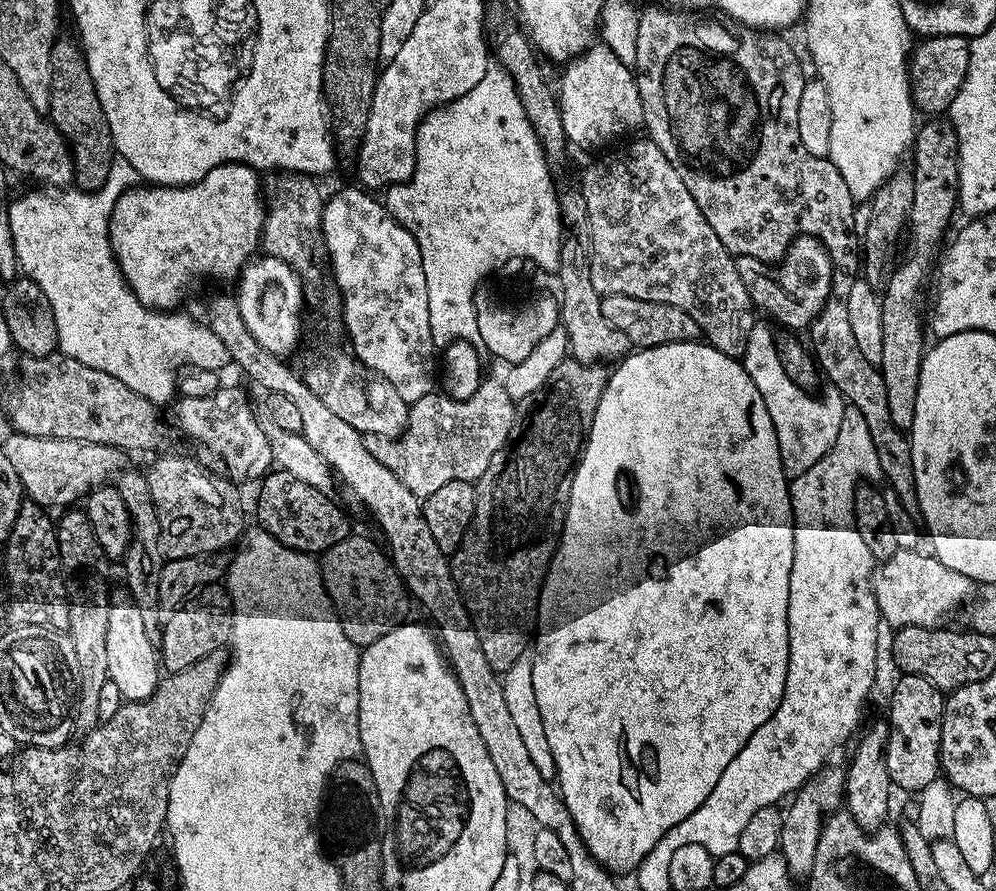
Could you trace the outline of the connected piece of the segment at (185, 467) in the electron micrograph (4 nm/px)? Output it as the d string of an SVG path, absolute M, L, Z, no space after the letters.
M164 454L146 475L160 523L160 545L168 560L207 557L220 554L236 539L241 539L244 528L244 508L240 505L240 492L233 481L223 475L215 476L200 464L184 456Z

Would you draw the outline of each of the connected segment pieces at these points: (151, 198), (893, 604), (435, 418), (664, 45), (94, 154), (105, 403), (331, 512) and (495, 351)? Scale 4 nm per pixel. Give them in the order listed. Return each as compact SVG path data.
M223 164L210 168L196 184L182 188L135 186L121 194L109 218L109 240L133 294L148 308L172 310L195 280L235 281L255 253L252 251L262 244L266 200L262 192L260 196L260 176L248 164Z
M901 550L894 554L894 558L881 560L875 565L872 589L878 602L880 619L887 627L889 624L889 629L906 626L934 628L943 625L947 621L944 619L955 608L977 599L978 585L975 580L950 570L950 566L942 566L942 562L938 562L938 558L927 551L920 551Z
M484 378L474 394L465 401L452 400L445 394L418 398L418 402L409 407L408 427L401 436L395 437L389 443L392 445L388 448L388 456L384 453L385 437L364 436L364 441L366 450L370 450L374 458L383 460L384 465L404 483L406 490L410 490L410 494L423 498L434 494L434 490L446 486L446 482L479 480L486 466L490 466L490 458L494 458L494 454L498 454L498 450L502 450L502 446L507 442L515 413L516 404L510 398L510 394L506 394L503 383L499 379Z
M667 6L661 8L648 8L640 12L640 21L638 22L638 58L636 59L636 67L634 75L636 85L640 91L642 98L642 110L644 111L643 127L648 128L647 135L658 146L658 150L662 150L662 154L666 154L666 158L670 158L670 166L674 166L674 170L678 170L678 178L682 178L682 182L686 182L686 190L690 190L690 194L694 198L694 202L698 202L698 210L702 210L702 214L706 218L706 222L710 222L710 230L714 230L714 234L718 234L718 242L722 242L722 246L726 246L726 250L731 252L733 257L749 256L761 262L769 262L775 260L780 262L784 259L785 252L796 240L796 237L803 234L816 236L821 241L828 256L832 262L832 291L831 295L835 298L829 298L824 304L824 308L816 315L810 327L807 329L806 335L812 339L810 343L810 351L818 365L819 371L829 381L831 387L837 388L841 396L851 407L858 410L858 414L862 414L862 418L866 421L866 426L870 426L870 438L874 438L874 450L878 450L878 466L880 467L880 475L886 481L887 487L898 498L898 502L902 502L902 506L906 510L906 514L910 517L919 517L920 507L918 506L918 494L916 493L916 483L914 482L914 458L912 457L912 441L906 435L905 429L894 426L894 422L890 422L890 406L886 403L886 382L882 382L882 374L877 365L866 362L866 358L862 358L861 352L854 339L853 332L850 331L850 314L846 314L846 306L843 300L846 294L850 294L850 286L857 280L858 273L862 268L862 244L852 231L856 228L856 208L857 201L852 199L850 190L846 186L846 182L842 178L842 174L838 174L838 170L832 164L831 160L810 154L810 150L806 150L806 146L802 146L802 138L798 138L798 101L802 98L802 86L806 79L804 68L800 65L800 60L796 57L796 52L783 40L783 35L770 34L764 30L740 30L736 34L727 28L727 23L719 24L716 20L695 20L695 15L685 14L680 10L673 10Z
M57 39L52 45L52 81L46 115L72 149L72 165L76 171L75 187L82 192L98 191L106 182L114 155L112 127L106 122L104 104L98 102L94 78L90 78L83 48L75 39L64 39Z
M59 351L49 356L24 356L19 361L20 381L8 396L8 420L15 431L38 438L70 438L78 442L98 442L124 449L125 453L165 451L168 428L160 421L161 409L132 389L125 382L105 371L94 370L75 358L63 356Z
M272 470L259 481L260 493L256 496L256 520L263 531L271 534L282 546L299 552L322 554L330 546L338 546L342 538L353 531L348 516L335 504L327 492L320 492L310 482Z
M480 290L476 293L476 317L479 343L485 344L490 355L505 360L505 365L508 366L526 359L534 351L534 346L538 346L538 342L546 338L546 334L550 334L562 324L560 305L555 295L540 296L529 304L503 304Z

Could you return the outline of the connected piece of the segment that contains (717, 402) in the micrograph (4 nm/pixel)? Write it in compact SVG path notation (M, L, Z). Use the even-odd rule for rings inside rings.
M674 342L653 348L641 348L619 361L616 373L608 376L608 385L604 388L602 398L598 402L598 410L594 414L592 428L588 431L583 453L572 474L572 493L568 499L568 509L564 519L564 528L560 531L560 543L556 546L556 554L548 567L548 576L544 579L544 588L540 592L540 610L538 623L534 633L534 698L538 698L538 714L542 714L542 730L546 730L546 742L550 742L550 754L554 754L558 791L570 810L570 818L574 818L574 826L582 838L582 842L590 850L590 854L613 874L620 872L635 873L641 862L658 846L658 842L670 829L678 826L706 798L710 798L710 790L718 786L718 778L722 778L722 770L734 762L738 750L750 742L754 730L758 730L778 710L782 702L782 694L786 686L788 673L788 599L790 598L790 570L794 566L794 530L792 529L792 499L788 493L789 477L784 475L782 458L778 450L778 434L774 434L774 422L770 422L770 410L766 410L766 402L762 402L762 394L758 394L758 386L746 374L743 363L737 357L722 354L707 342Z

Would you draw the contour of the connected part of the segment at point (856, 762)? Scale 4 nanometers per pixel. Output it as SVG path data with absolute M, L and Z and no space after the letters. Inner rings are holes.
M887 719L876 720L864 733L859 733L855 741L856 750L852 754L852 761L846 764L844 778L843 807L854 818L858 826L867 832L876 832L889 823L888 811L892 808L892 792L894 785L890 778L890 770L886 766L886 750L890 742L890 730Z

